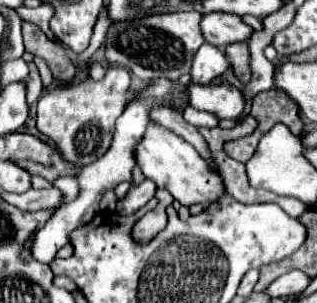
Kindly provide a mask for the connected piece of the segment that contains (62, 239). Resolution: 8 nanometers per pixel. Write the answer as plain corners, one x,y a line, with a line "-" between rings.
158,79
158,81
152,81
140,93
139,98
127,104
124,113
116,121
116,131
114,131
114,139
112,139
110,149
100,159
96,159
94,163
90,163
90,165
86,165
86,167
80,169
80,173
78,173
78,183
80,183
80,195
78,195
78,199
72,201
72,203
68,203
68,205
62,205
52,215
52,219
36,233
34,245
32,245
34,259
38,259
42,263
52,263
56,259
58,249
68,243
68,233
72,229
76,229
76,227
86,225
98,213
98,203
100,203
102,193
106,189
114,189
122,181
130,181
132,179
130,171
136,165
134,163
134,145
142,139
142,135
144,135
144,131
146,131
146,127
150,123
148,111
150,111
150,107
163,105
164,97
168,93
172,93
172,91
182,91
182,85
178,85
174,81
168,81
168,79

